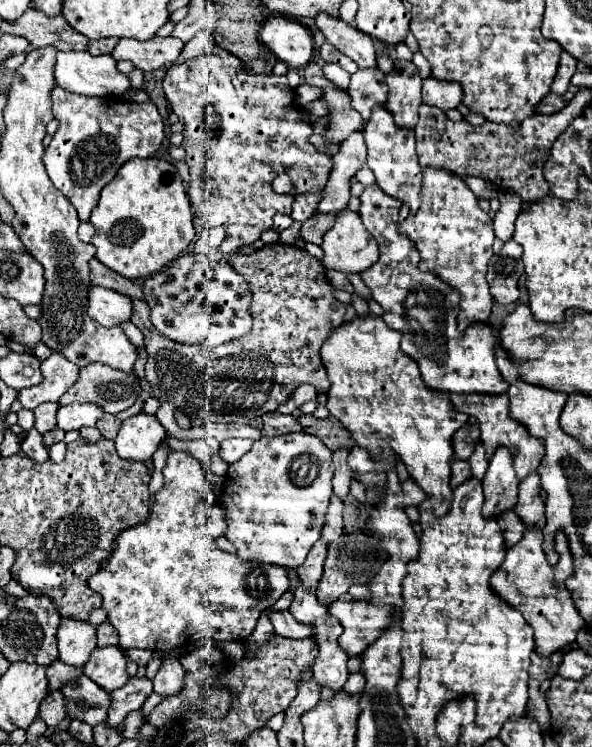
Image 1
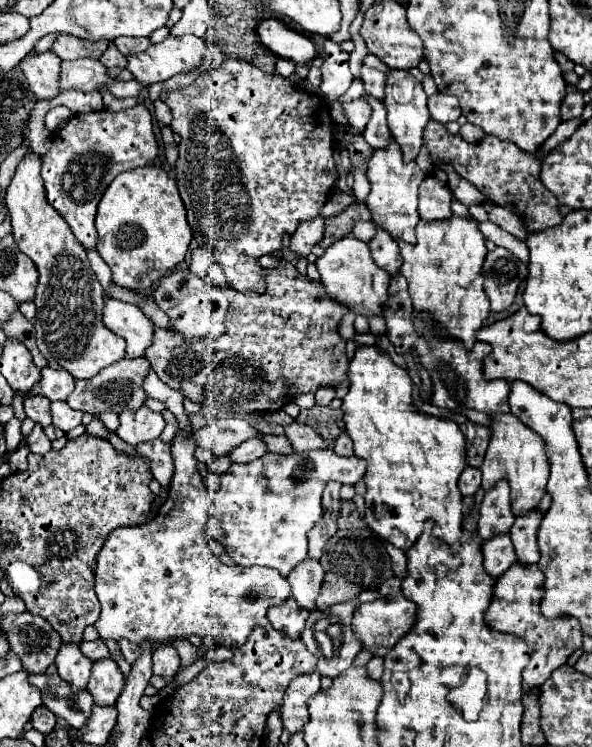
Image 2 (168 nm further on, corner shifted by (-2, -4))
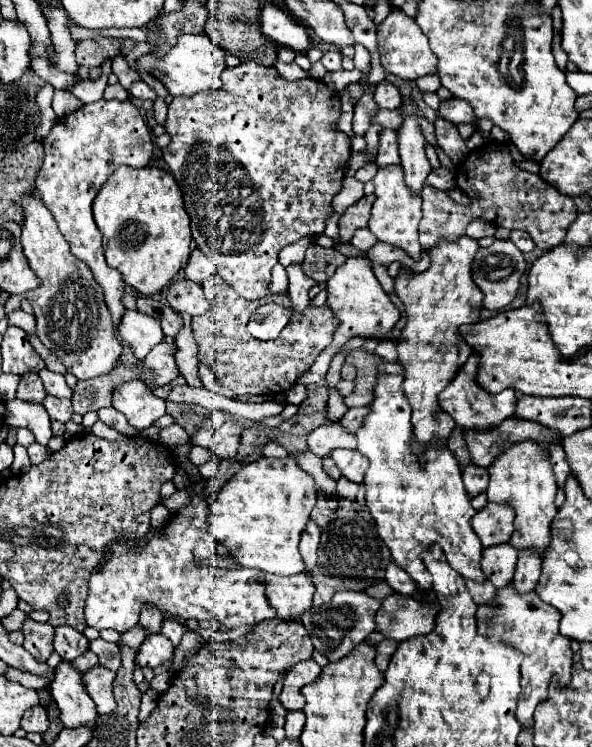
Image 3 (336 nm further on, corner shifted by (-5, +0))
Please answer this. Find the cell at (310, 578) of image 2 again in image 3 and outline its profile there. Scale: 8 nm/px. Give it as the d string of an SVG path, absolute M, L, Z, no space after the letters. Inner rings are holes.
M308 521L306 531L302 531L302 539L300 539L300 553L304 559L304 573L310 577L312 569L316 567L316 551L318 551L318 543L320 543L320 527L312 521Z

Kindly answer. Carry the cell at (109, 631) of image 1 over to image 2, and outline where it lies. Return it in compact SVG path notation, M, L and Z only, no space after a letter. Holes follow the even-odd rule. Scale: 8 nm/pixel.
M97 639L97 641L81 641L81 651L91 661L99 661L99 659L111 657L109 655L109 649L107 649L107 645L105 645L103 639Z

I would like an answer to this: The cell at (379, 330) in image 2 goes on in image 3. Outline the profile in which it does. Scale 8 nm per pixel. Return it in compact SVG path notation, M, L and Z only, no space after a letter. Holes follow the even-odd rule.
M382 339L380 345L376 347L376 355L388 359L388 361L396 361L398 359L398 343L392 339Z

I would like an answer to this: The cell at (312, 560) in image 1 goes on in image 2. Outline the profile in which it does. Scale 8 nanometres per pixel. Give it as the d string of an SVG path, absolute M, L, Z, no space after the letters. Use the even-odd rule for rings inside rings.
M323 515L319 519L319 523L315 523L315 527L307 533L307 537L309 537L309 557L319 559L321 553L323 553L323 543L327 543L335 535L335 531L337 531L335 521L331 517Z

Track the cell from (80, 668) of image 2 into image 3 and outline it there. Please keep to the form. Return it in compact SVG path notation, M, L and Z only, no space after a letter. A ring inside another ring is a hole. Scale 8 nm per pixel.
M62 661L56 667L56 677L50 685L50 691L60 709L64 727L92 725L98 717L94 701L90 699L82 677L84 675L70 661Z

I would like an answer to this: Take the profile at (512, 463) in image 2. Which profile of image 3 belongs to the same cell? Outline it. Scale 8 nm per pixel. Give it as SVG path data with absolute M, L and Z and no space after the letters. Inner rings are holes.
M534 439L518 441L504 449L504 453L496 455L494 463L488 467L490 483L486 495L492 503L506 503L514 509L514 533L510 543L516 549L536 549L544 553L550 541L550 521L556 515L554 495L556 495L556 477L552 471L552 461L548 451Z

